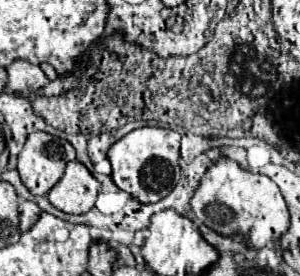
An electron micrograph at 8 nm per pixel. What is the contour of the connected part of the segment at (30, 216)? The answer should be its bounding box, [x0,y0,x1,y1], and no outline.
[18,201,40,231]

